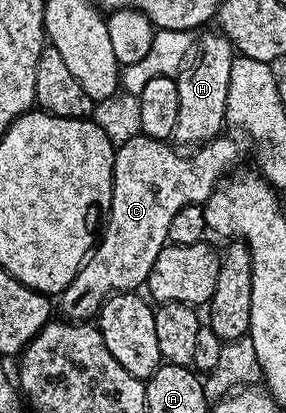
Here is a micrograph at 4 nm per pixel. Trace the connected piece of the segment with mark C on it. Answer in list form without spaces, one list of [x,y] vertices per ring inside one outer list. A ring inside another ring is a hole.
[[[141,134],[116,148],[110,215],[86,263],[60,294],[61,315],[67,321],[89,321],[115,292],[134,292],[145,285],[152,262],[168,243],[168,226],[176,210],[189,204],[205,205],[224,177],[235,171],[238,148],[222,139],[195,147],[191,156],[177,156],[167,141]]]

